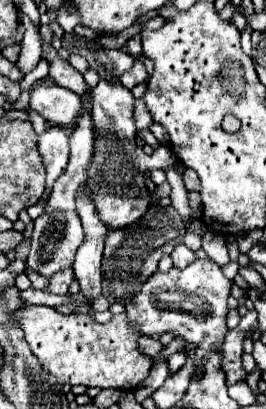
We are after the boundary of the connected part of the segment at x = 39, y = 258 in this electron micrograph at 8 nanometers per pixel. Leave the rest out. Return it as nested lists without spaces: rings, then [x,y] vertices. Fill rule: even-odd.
[[[56,210],[50,214],[42,214],[34,220],[28,266],[46,278],[52,278],[56,274],[56,270],[72,266],[76,248],[82,244],[82,240],[84,240],[84,230],[82,230],[82,224],[80,224],[76,210],[72,210],[72,212]]]

